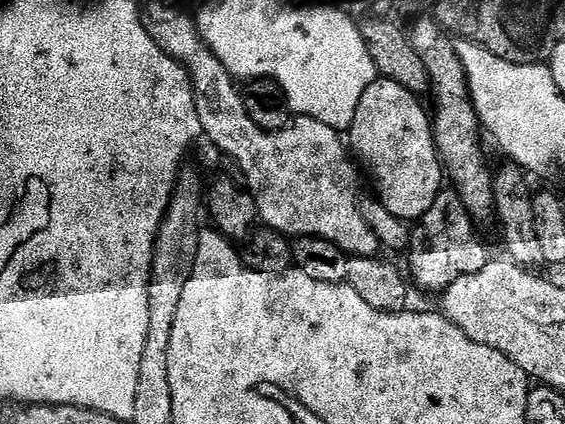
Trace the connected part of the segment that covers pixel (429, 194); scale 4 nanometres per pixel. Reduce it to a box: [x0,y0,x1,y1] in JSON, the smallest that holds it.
[346,79,442,223]

